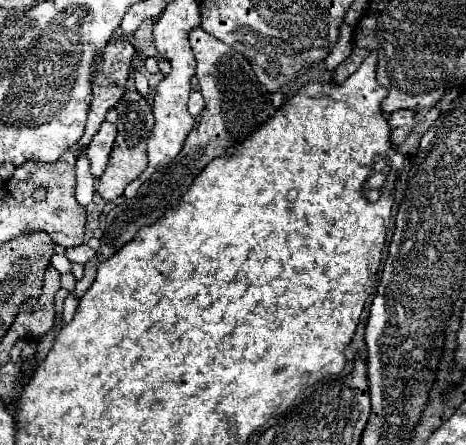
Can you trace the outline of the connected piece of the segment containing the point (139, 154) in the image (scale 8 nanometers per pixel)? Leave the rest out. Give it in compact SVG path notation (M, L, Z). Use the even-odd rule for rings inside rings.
M127 88L123 98L117 102L115 110L119 112L119 120L117 120L117 138L113 144L113 150L109 154L105 172L99 180L99 196L103 200L117 200L119 196L123 196L123 190L129 182L133 182L145 168L147 168L147 140L151 134L151 128L155 124L151 106L147 104L147 100L135 90L135 88Z

